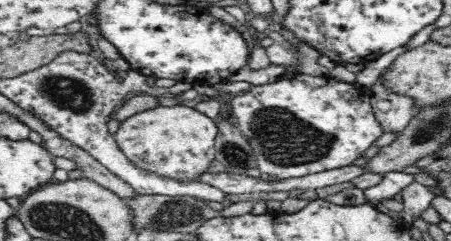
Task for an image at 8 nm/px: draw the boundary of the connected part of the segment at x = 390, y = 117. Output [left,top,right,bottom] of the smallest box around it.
[370,80,414,136]

